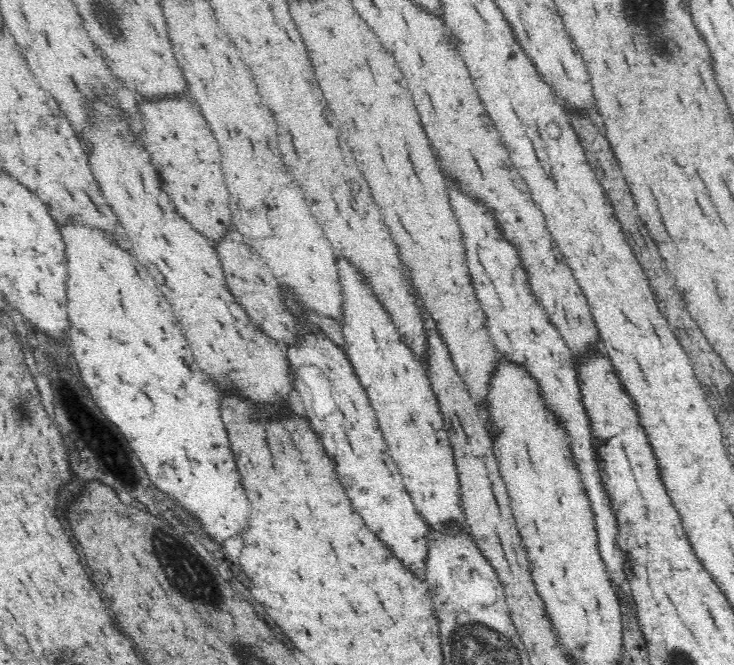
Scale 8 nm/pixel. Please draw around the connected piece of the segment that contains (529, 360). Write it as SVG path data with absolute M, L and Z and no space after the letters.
M454 184L448 186L452 210L458 210L458 222L466 240L466 256L468 268L472 274L472 284L476 288L476 296L486 312L488 332L494 338L494 346L500 354L508 354L506 358L525 368L537 382L541 397L546 401L547 409L558 418L558 422L568 432L570 450L574 454L574 462L578 466L580 482L588 494L592 512L594 513L595 529L598 532L598 550L602 560L606 562L607 572L616 588L622 586L626 594L626 573L624 573L624 553L618 547L618 523L610 505L610 497L600 479L600 469L596 462L594 448L594 433L590 428L590 417L583 407L582 393L578 386L575 359L558 328L549 320L546 311L530 292L528 276L522 270L518 250L502 238L492 214L474 198L464 196Z

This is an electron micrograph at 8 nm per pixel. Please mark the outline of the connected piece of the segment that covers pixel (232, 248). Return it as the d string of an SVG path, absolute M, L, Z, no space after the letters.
M232 230L216 246L216 252L218 252L218 258L222 260L228 288L232 290L236 300L244 306L244 310L248 312L248 316L254 322L254 326L262 328L268 336L272 336L276 340L282 340L286 344L298 342L298 320L294 318L294 313L290 314L290 309L286 308L286 303L280 292L280 286L276 282L276 277L272 274L272 270L248 246L244 236L240 232Z

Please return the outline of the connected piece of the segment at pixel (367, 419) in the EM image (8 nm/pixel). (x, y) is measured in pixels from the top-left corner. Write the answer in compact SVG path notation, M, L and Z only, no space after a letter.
M304 322L302 326L304 326L304 336L302 336L304 340L298 348L296 346L288 348L288 360L290 360L296 392L306 406L310 424L312 424L314 432L320 436L324 448L326 448L326 454L334 460L338 478L340 478L346 494L352 500L354 510L364 518L366 526L374 534L378 534L378 538L382 542L386 542L386 546L394 552L394 556L404 566L410 566L412 574L418 580L424 580L426 558L428 558L428 528L426 528L424 520L420 518L420 514L416 512L417 507L410 500L411 496L408 496L409 491L404 486L396 461L390 456L376 413L368 402L369 398L366 398L366 391L357 374L354 374L354 368L346 360L346 354L338 346L334 346L324 334L314 332L314 328L308 322Z

